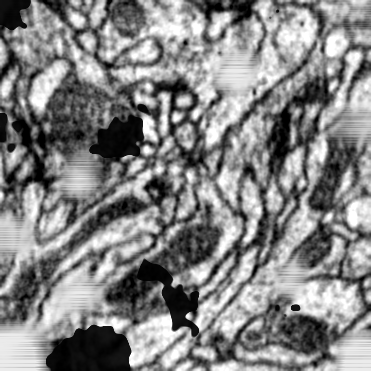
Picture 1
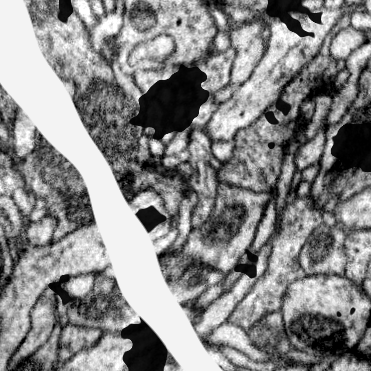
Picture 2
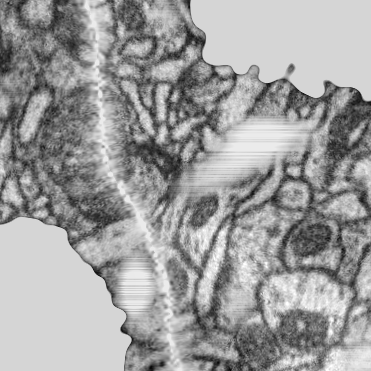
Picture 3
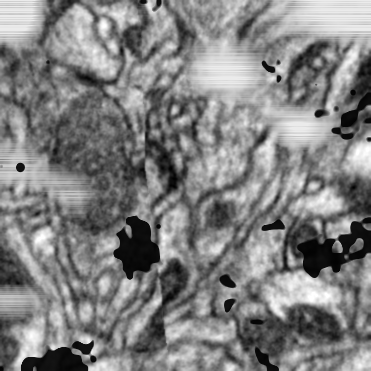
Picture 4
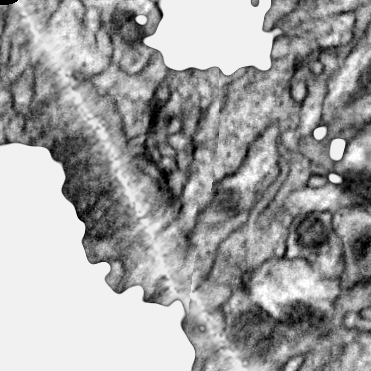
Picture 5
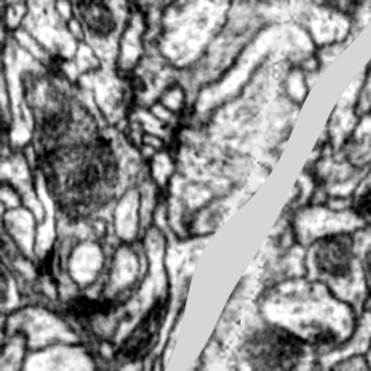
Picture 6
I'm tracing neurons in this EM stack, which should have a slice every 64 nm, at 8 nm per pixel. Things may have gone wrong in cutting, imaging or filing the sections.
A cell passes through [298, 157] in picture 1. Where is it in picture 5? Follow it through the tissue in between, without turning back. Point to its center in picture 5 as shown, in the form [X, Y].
[311, 119]

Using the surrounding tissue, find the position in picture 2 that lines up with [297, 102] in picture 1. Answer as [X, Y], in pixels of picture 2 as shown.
[309, 100]

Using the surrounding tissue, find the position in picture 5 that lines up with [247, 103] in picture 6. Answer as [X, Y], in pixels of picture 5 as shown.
[250, 79]

